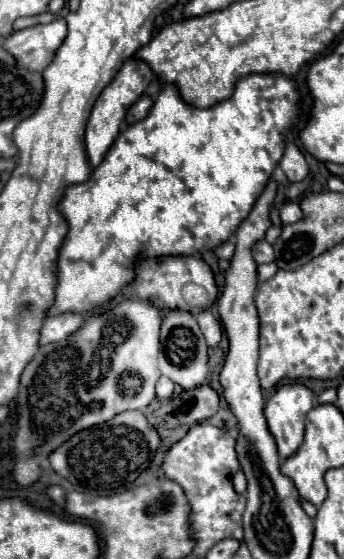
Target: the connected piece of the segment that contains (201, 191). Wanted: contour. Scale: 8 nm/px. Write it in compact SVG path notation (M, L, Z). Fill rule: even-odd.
M248 74L248 76L238 80L236 92L228 100L222 100L222 102L210 106L210 108L196 108L196 106L182 100L178 90L174 90L174 84L162 84L160 94L158 94L148 118L144 118L142 122L130 124L124 132L120 132L120 136L116 138L116 142L108 150L106 158L102 160L102 164L92 172L90 180L70 186L66 190L66 196L60 202L60 212L68 220L70 230L68 230L68 236L64 238L62 248L60 248L56 300L54 300L54 306L48 310L48 316L64 314L64 312L86 314L86 312L90 312L92 306L94 308L104 306L108 300L112 300L116 294L120 294L120 290L126 284L132 282L132 278L134 278L134 260L148 258L148 256L198 254L198 252L204 252L204 250L214 250L218 244L226 242L236 232L240 222L250 214L254 202L258 200L258 196L262 194L266 184L270 182L272 172L274 172L274 168L278 166L278 162L280 162L280 158L284 154L286 132L298 122L298 118L300 118L300 92L296 88L296 82L290 76L284 76L284 74Z

